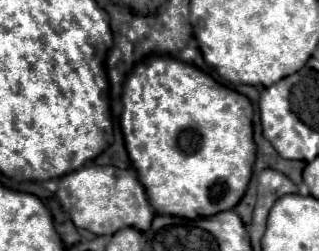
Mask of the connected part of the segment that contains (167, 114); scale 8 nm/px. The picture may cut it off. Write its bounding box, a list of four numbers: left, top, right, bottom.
[120,55,257,219]

